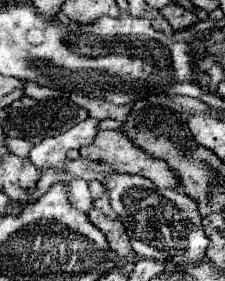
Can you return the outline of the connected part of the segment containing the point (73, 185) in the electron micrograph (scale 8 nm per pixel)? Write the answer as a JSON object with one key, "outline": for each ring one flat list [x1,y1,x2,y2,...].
{"outline":[[71,178,69,182,65,182,67,186,67,198,69,198,69,204,81,212,87,212,89,206,91,206,91,194,89,194,89,188,87,188,87,182,81,180,81,178]]}

